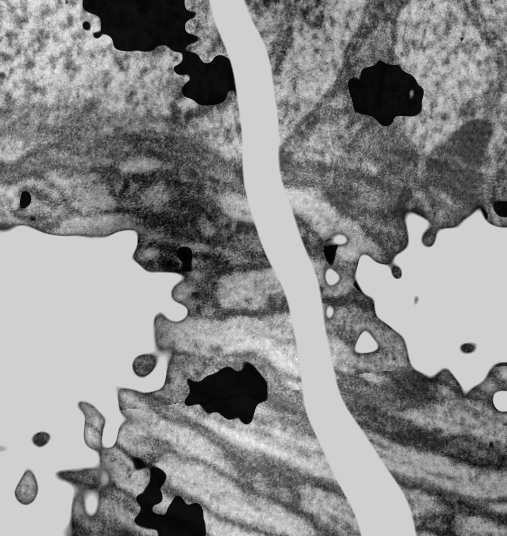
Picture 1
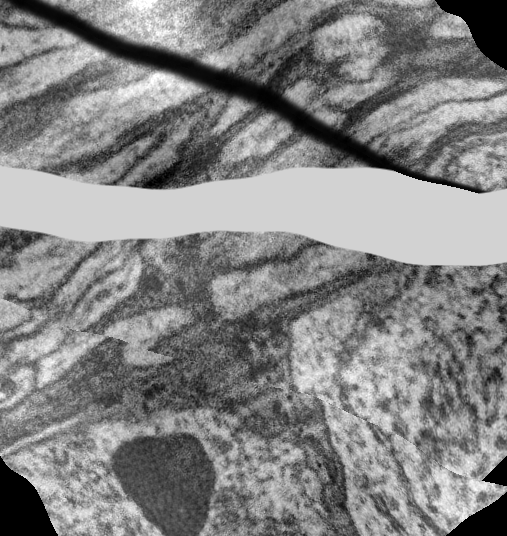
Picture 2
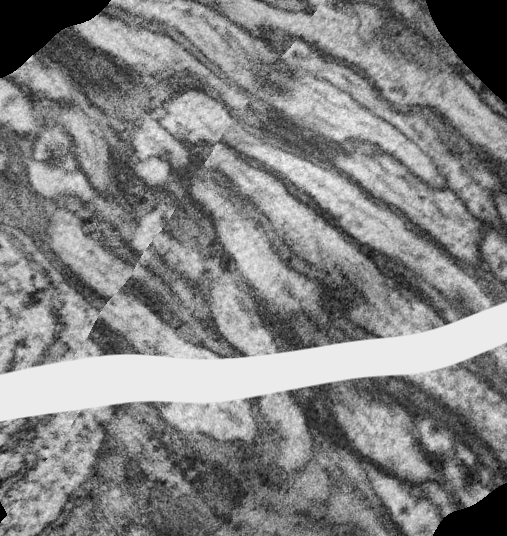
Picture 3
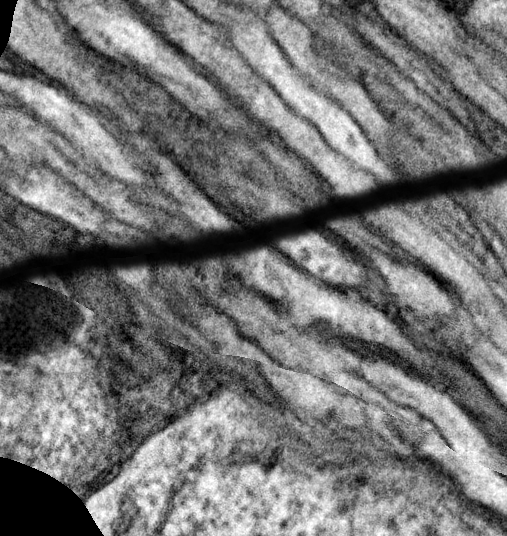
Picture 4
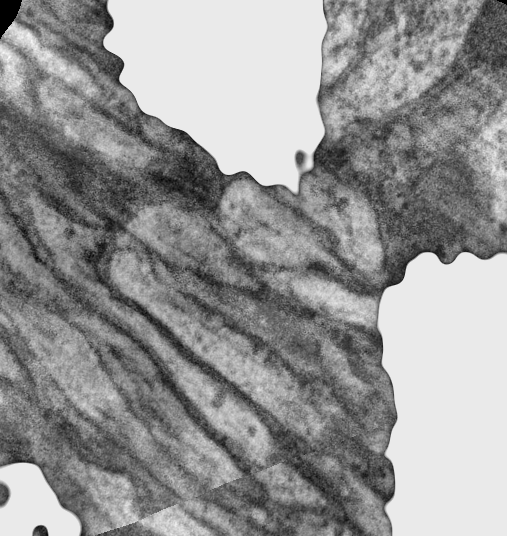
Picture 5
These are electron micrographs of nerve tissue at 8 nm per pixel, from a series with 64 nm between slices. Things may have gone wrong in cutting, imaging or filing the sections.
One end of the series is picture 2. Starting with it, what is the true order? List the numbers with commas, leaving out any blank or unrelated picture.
2, 4, 1, 3, 5

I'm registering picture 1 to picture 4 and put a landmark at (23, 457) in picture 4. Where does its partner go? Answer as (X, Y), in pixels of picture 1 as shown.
(435, 30)

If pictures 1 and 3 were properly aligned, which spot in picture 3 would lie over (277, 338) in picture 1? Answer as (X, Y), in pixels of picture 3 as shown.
(281, 295)

